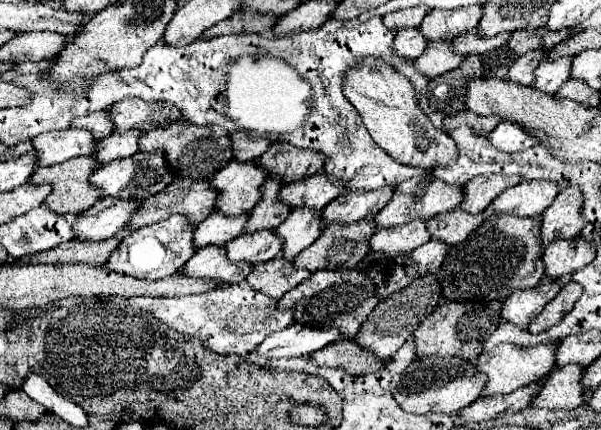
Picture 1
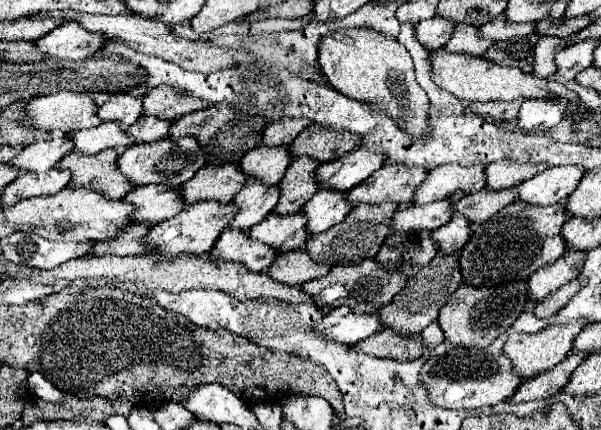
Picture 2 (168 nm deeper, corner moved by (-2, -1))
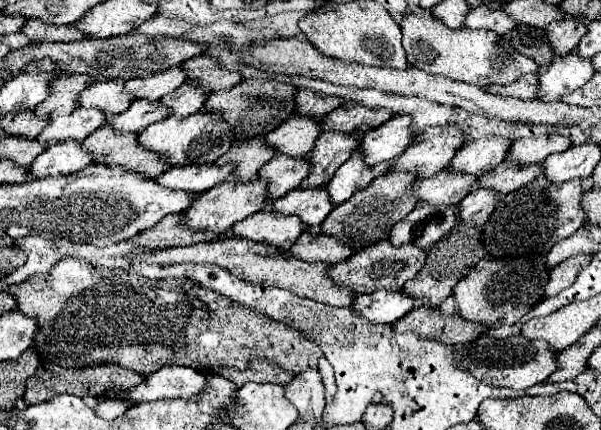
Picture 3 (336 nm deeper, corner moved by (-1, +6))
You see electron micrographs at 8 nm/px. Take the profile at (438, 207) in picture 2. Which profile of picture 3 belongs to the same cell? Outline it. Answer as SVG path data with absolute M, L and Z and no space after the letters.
M439 171L429 179L417 181L413 193L421 205L457 205L471 189L475 189L477 177L463 173L445 173Z

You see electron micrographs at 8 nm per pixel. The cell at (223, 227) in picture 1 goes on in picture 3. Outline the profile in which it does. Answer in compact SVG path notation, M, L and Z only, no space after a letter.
M275 155L263 169L259 169L257 179L267 181L267 199L275 201L289 191L297 189L301 179L307 177L309 171L309 161L305 157L301 159L291 159L285 155Z

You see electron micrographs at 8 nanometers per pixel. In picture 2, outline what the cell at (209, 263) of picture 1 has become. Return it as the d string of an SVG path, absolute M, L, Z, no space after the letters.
M226 228L222 236L218 238L216 246L212 248L210 256L214 260L232 260L232 262L242 262L246 264L248 270L262 270L266 272L270 264L276 260L278 250L258 242L248 236L246 230L234 230Z

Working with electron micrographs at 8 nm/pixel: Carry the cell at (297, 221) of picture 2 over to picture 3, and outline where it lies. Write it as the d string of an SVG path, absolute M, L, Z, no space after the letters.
M325 187L317 189L295 189L285 197L271 203L273 213L297 215L307 229L315 229L323 223L323 219L331 213L333 205L327 197Z

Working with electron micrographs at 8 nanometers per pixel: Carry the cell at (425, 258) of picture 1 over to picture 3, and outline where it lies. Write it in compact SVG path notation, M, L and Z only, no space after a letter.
M473 189L461 203L459 203L459 223L469 225L485 225L491 211L497 205L495 191L489 189Z

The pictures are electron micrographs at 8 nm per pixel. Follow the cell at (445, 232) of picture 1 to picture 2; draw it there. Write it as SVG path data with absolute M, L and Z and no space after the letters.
M518 186L512 188L504 188L504 190L478 190L472 194L462 196L458 202L454 202L454 216L468 216L472 222L484 222L490 220L500 208L504 208L508 202L514 202L514 198L518 196Z

